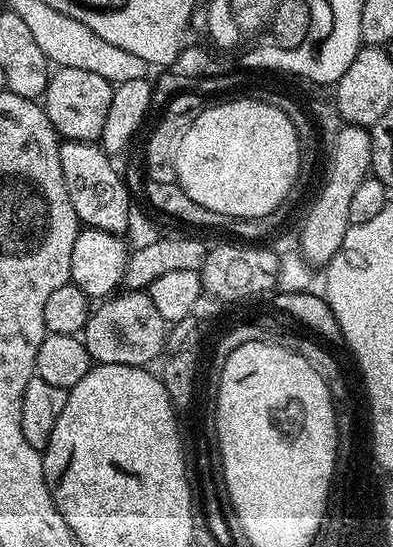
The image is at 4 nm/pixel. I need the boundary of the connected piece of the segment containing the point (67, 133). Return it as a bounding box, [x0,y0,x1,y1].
[42,67,113,143]

